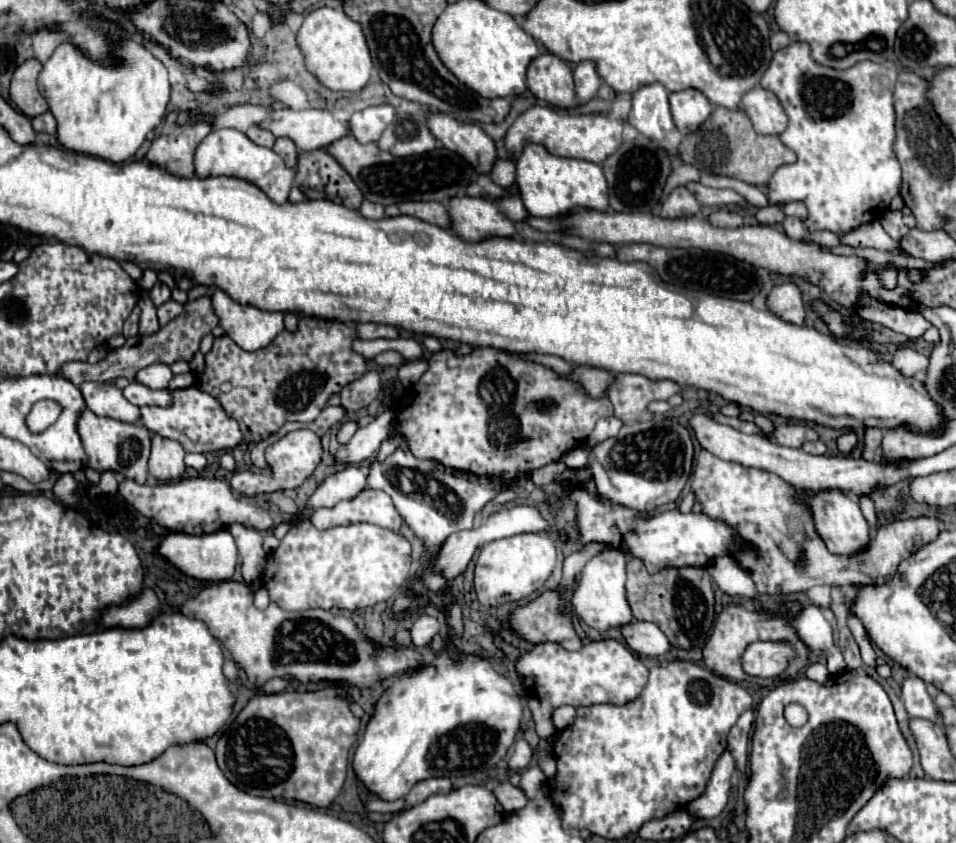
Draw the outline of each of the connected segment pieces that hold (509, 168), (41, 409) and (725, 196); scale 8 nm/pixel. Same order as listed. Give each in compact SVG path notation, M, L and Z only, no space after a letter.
M498 159L492 173L490 173L490 177L496 185L500 185L502 189L508 191L516 183L516 165L512 161L500 161Z
M38 401L30 409L30 413L26 417L26 425L28 425L28 429L32 433L42 433L60 417L60 413L62 413L62 407L58 403L54 403L54 401Z
M688 183L686 187L706 207L722 207L722 205L728 205L728 207L740 205L740 207L744 207L746 205L746 199L742 195L738 195L736 191L732 191L732 189L712 189L712 187L706 189L706 185L702 185L702 183Z

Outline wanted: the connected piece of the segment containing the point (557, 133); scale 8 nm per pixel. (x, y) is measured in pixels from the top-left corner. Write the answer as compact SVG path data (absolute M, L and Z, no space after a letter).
M532 105L508 129L504 137L504 145L506 145L506 151L514 157L518 157L526 145L540 143L552 155L558 155L558 157L574 157L574 159L584 159L592 163L602 163L622 143L620 135L622 135L622 121L618 119L608 119L606 115L573 115L566 109Z

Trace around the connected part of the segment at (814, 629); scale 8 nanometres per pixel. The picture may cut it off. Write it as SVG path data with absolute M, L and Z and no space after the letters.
M808 605L804 607L804 611L792 621L794 629L798 629L798 635L802 637L802 641L806 641L806 645L810 645L812 649L820 649L820 651L830 651L832 649L832 627L830 623L824 619L820 607L816 605Z

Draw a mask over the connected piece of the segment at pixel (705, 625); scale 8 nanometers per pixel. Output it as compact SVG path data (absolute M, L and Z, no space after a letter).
M628 559L626 563L626 599L632 615L640 621L654 621L672 647L692 649L706 641L708 631L714 625L714 591L710 585L710 575L704 569L664 569L650 577L646 567L638 559Z

